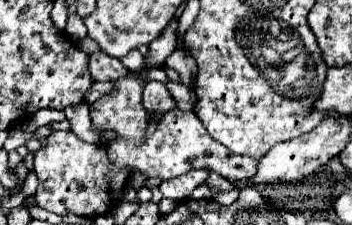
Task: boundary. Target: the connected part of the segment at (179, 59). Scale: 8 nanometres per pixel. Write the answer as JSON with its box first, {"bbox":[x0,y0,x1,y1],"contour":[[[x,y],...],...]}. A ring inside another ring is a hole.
{"bbox":[166,47,196,85],"contour":[[[176,47],[174,53],[166,59],[166,67],[172,67],[180,73],[184,85],[190,85],[192,79],[194,79],[194,73],[196,73],[196,63],[194,59],[190,57],[190,53],[182,47]]]}

